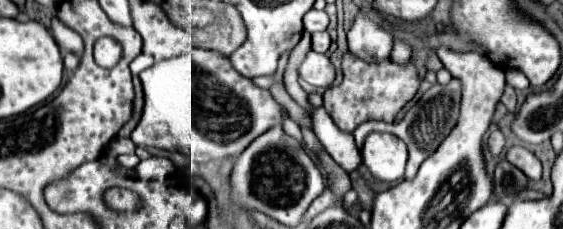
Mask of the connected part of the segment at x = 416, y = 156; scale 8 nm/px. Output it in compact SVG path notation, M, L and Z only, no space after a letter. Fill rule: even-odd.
M452 78L446 86L434 84L432 88L428 88L422 98L406 112L406 116L402 118L402 122L380 122L380 120L368 120L362 122L360 126L356 126L356 130L352 132L352 136L356 138L358 148L362 148L366 134L378 130L378 132L390 132L394 136L398 136L406 146L408 146L408 164L406 164L406 178L412 178L420 164L442 144L442 140L450 134L450 130L456 126L458 122L458 114L460 114L460 98L462 98L462 84L460 80Z

